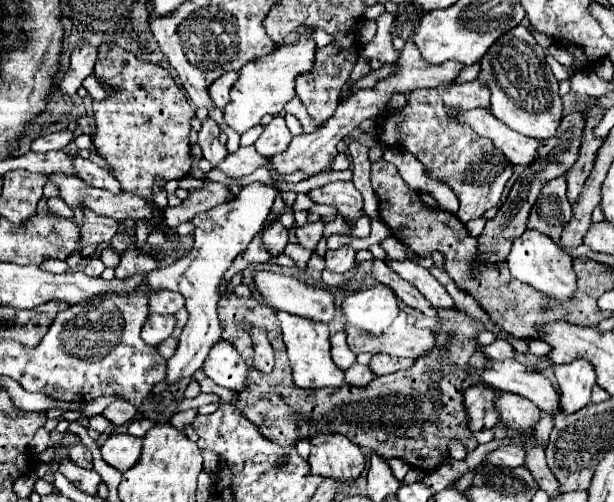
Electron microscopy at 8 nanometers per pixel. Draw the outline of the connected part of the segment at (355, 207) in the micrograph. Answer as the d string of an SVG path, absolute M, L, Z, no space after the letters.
M329 182L325 186L309 190L307 196L315 204L333 206L341 216L349 218L351 222L357 222L359 212L363 208L363 198L357 192L357 188L353 186L353 182Z

